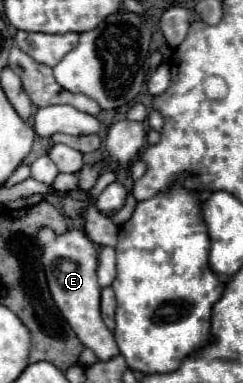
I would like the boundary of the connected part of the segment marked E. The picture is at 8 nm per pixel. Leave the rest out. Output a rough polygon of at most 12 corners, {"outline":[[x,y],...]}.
{"outline":[[81,230],[39,232],[51,296],[81,344],[119,354],[99,310],[97,250]]}

